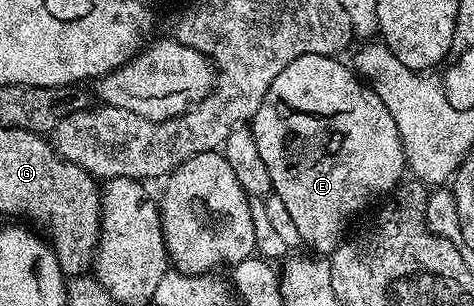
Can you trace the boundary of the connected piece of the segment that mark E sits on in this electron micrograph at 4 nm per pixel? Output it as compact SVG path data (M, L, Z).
M308 53L299 55L299 59L287 63L287 67L283 67L283 71L279 71L279 75L275 75L275 83L271 83L271 87L263 99L263 107L259 107L259 111L253 116L251 122L255 147L259 147L259 155L263 155L263 163L271 175L273 192L280 195L283 203L287 203L287 211L291 211L291 219L295 222L295 227L299 227L302 242L306 246L313 245L312 252L317 255L332 254L346 236L345 228L348 227L349 220L360 209L367 208L380 193L392 194L402 180L401 172L404 174L407 169L399 127L395 127L395 119L391 119L391 111L387 111L387 107L383 107L383 99L379 99L376 91L368 84L363 83L362 78L346 62L345 66L343 62L337 60L341 59L333 55L311 55Z

